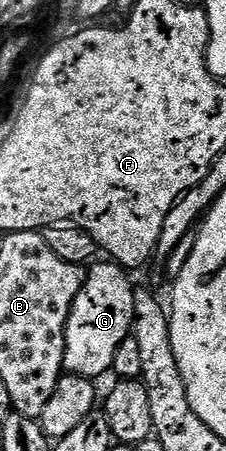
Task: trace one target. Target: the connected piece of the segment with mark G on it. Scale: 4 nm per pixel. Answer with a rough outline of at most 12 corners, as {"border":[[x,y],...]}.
{"border":[[95,262],[68,313],[63,368],[95,381],[131,338],[135,284]]}

